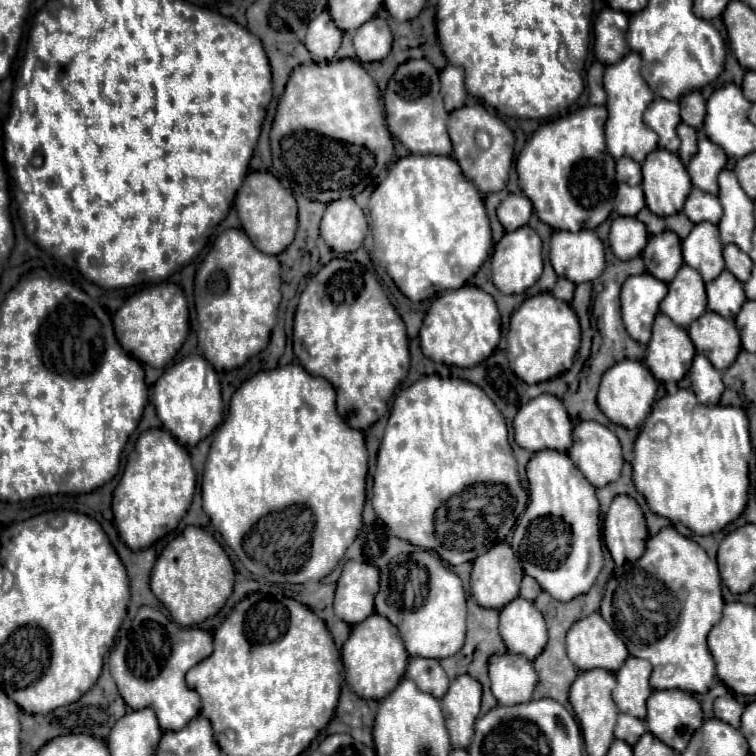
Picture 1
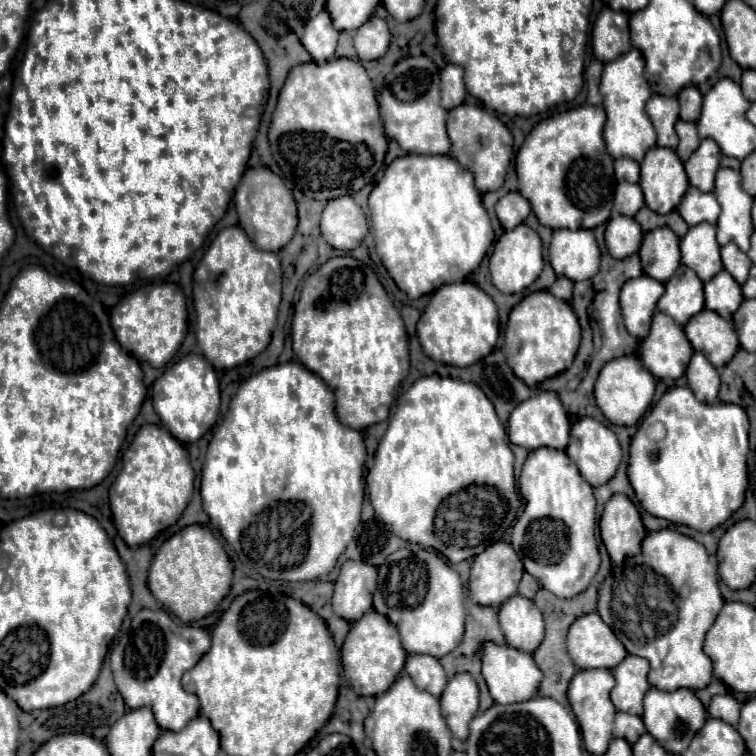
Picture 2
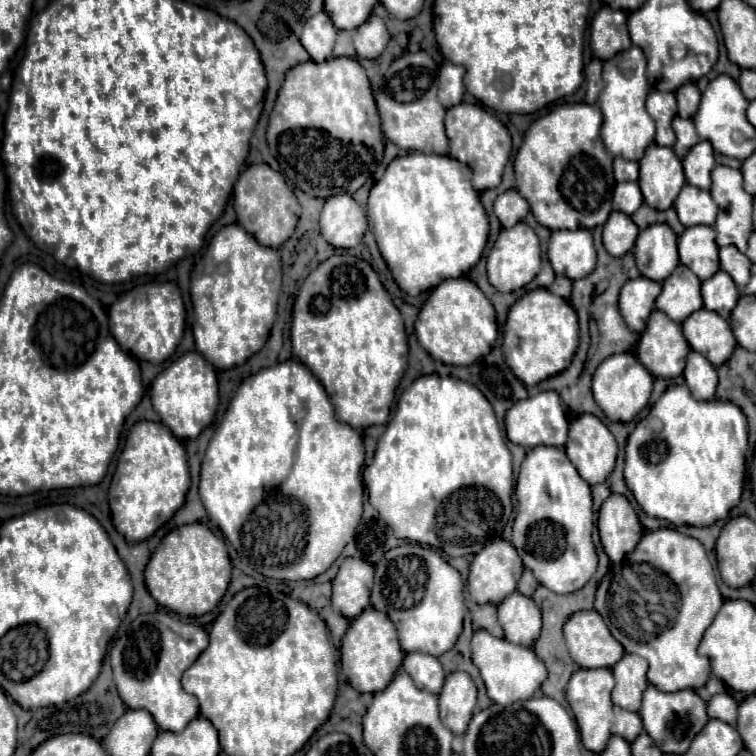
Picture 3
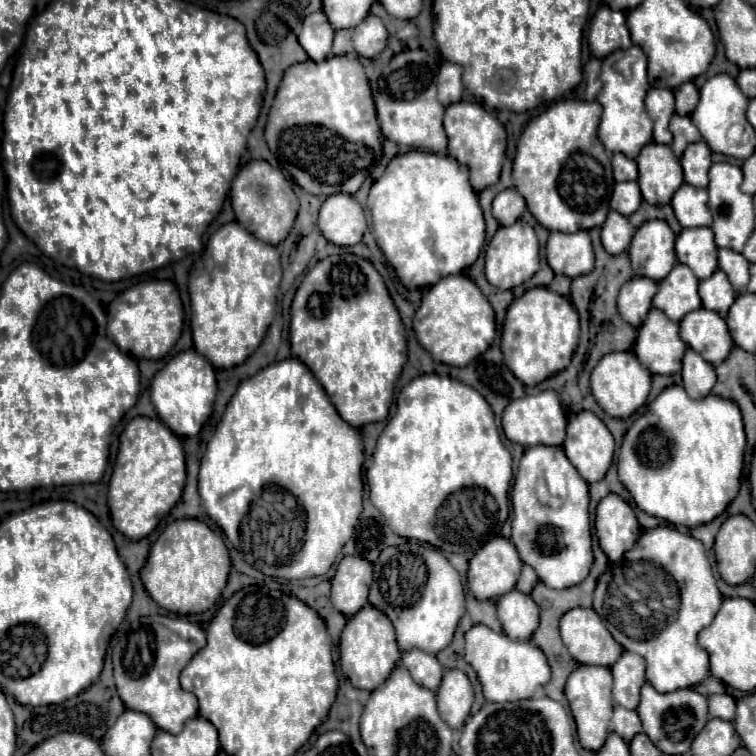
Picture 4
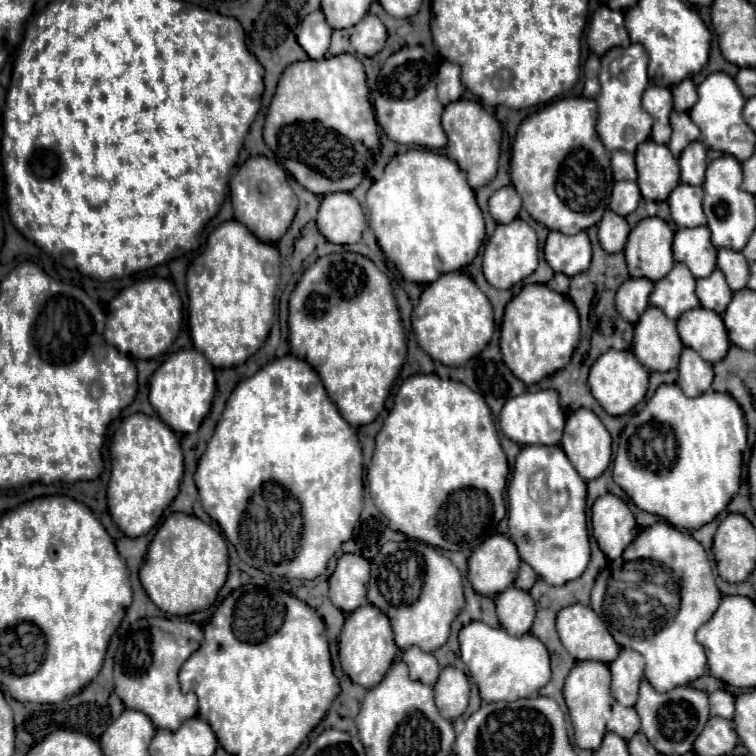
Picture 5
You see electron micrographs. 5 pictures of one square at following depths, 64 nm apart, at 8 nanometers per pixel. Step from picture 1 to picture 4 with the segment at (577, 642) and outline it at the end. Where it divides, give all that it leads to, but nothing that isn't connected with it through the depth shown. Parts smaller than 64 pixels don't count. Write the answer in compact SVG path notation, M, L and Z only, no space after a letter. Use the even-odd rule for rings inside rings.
M592 608L566 612L560 620L560 634L578 664L612 666L624 652Z

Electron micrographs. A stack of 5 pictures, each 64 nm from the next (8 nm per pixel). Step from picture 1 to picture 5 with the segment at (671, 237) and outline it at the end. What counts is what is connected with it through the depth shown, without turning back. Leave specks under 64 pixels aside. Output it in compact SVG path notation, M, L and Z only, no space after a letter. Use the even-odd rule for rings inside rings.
M644 218L638 222L626 242L624 254L630 276L662 280L674 264L672 258L674 232L662 218Z

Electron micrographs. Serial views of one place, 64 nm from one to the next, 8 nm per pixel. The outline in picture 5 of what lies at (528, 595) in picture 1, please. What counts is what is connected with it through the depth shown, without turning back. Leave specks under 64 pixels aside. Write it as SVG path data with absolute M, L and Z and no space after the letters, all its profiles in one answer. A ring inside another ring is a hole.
M522 562L522 566L520 566L520 576L516 578L516 584L514 584L514 586L520 588L520 590L530 590L536 580L538 580L538 576L536 576L536 572L532 570L532 566L526 564L526 562Z

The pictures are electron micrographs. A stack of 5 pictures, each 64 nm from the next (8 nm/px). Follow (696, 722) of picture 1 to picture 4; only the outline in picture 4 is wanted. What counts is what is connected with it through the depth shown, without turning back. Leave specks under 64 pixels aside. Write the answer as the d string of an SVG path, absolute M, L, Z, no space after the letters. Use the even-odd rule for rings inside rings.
M646 682L642 688L640 706L636 708L636 712L642 720L644 732L656 744L656 748L660 748L664 754L686 754L696 734L708 722L708 700L706 696L698 694L692 688L676 690L670 694L660 694L652 688L652 684Z

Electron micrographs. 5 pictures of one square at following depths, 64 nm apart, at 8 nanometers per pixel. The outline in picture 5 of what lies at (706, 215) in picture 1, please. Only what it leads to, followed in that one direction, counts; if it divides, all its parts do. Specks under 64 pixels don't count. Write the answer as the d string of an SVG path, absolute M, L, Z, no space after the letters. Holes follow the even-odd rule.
M678 184L668 198L672 220L680 228L694 228L694 226L704 226L706 216L702 210L702 196L704 190L702 186L690 186L690 184Z

